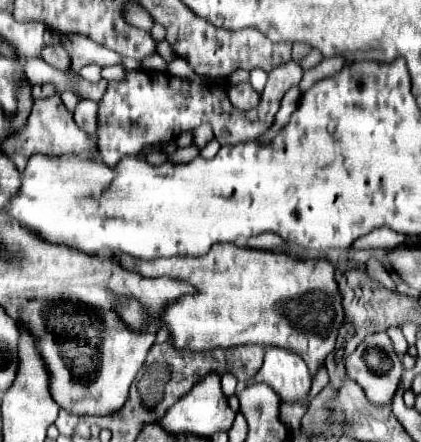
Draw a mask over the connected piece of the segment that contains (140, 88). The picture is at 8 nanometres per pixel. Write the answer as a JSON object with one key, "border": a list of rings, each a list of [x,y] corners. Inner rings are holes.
{"border":[[[291,60],[289,64],[277,66],[269,72],[265,90],[261,92],[261,104],[255,110],[241,112],[237,116],[229,96],[223,88],[223,78],[217,86],[205,88],[203,82],[177,78],[167,72],[129,72],[127,80],[109,82],[109,88],[99,102],[99,152],[101,160],[107,164],[117,164],[121,156],[139,154],[145,146],[161,144],[175,140],[185,130],[195,130],[197,124],[209,120],[213,124],[213,134],[221,144],[239,144],[255,140],[271,122],[279,108],[283,96],[289,88],[297,86],[303,76],[299,62]],[[223,88],[223,90],[221,90]],[[163,90],[163,92],[161,92]],[[253,122],[261,124],[253,124]]]}

